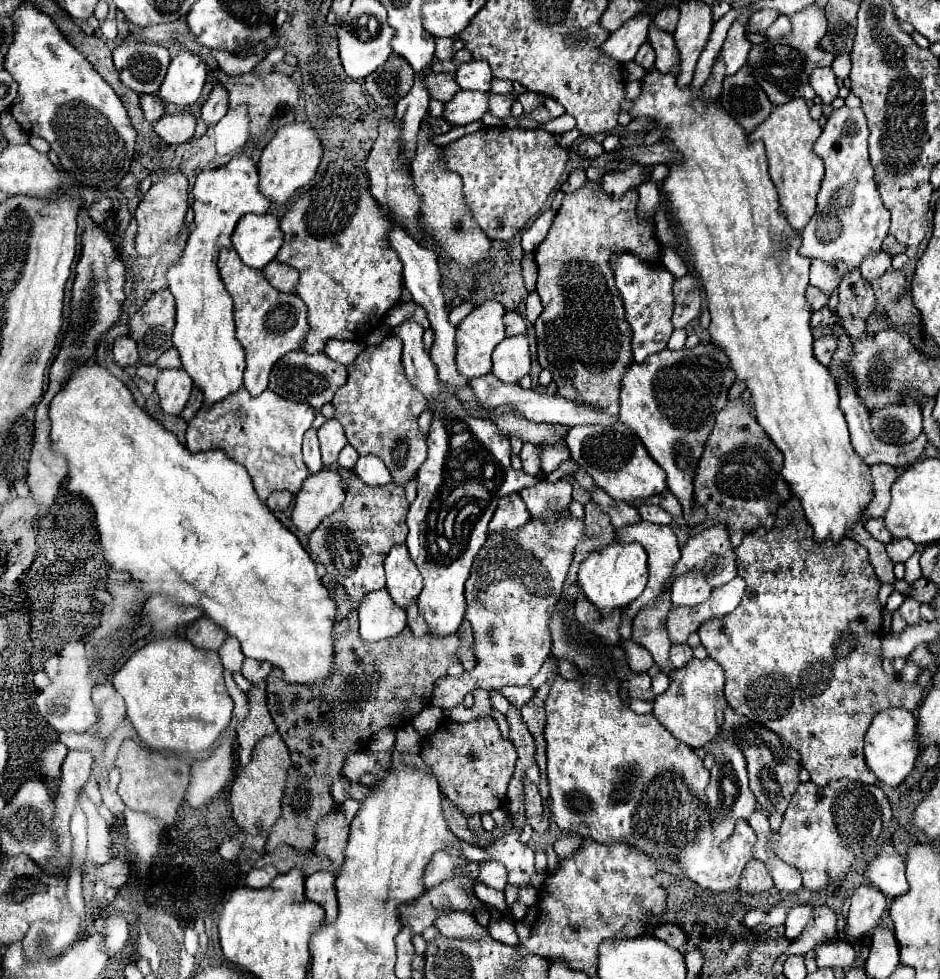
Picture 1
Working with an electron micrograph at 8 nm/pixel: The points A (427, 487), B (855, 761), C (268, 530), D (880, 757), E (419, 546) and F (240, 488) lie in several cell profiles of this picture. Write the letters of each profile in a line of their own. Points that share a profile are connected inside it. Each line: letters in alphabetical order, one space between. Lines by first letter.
A E
B
C F
D

